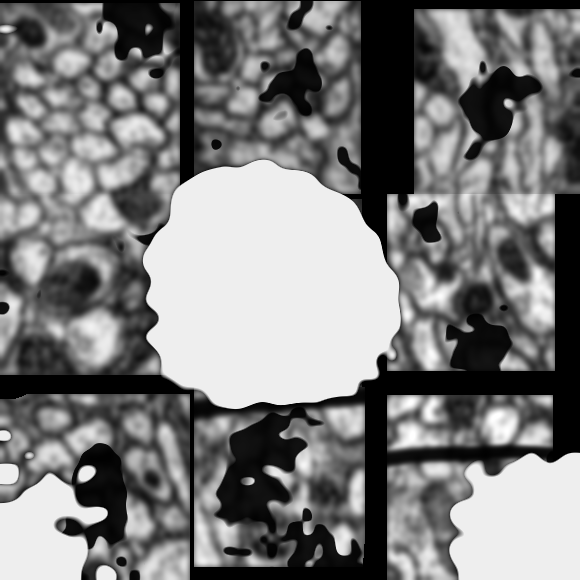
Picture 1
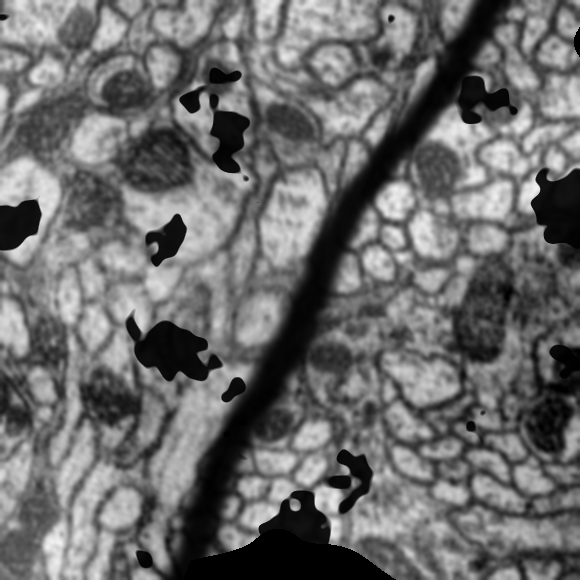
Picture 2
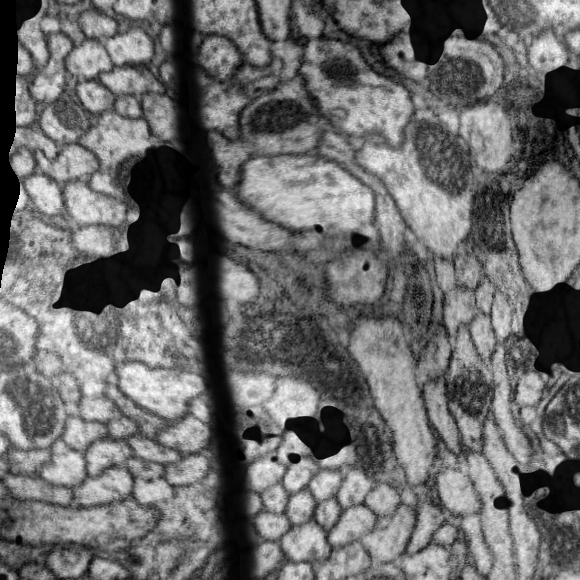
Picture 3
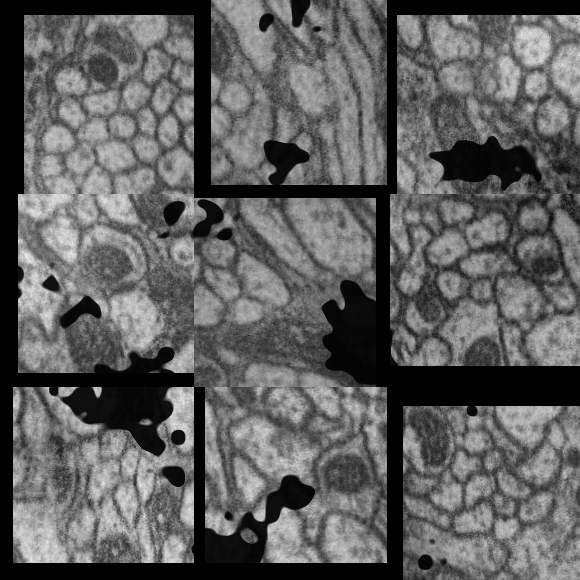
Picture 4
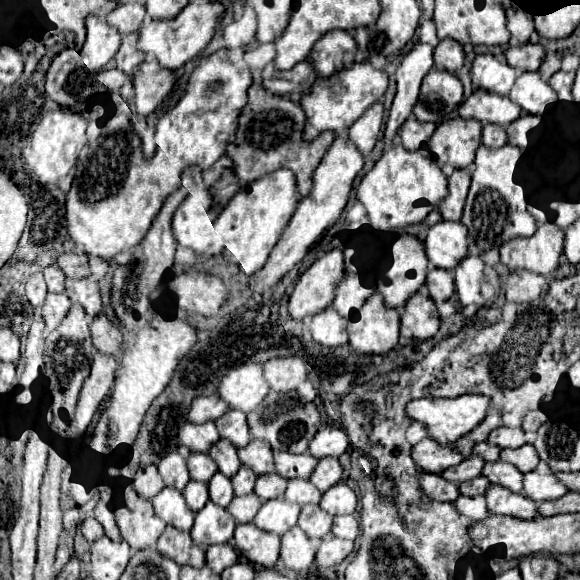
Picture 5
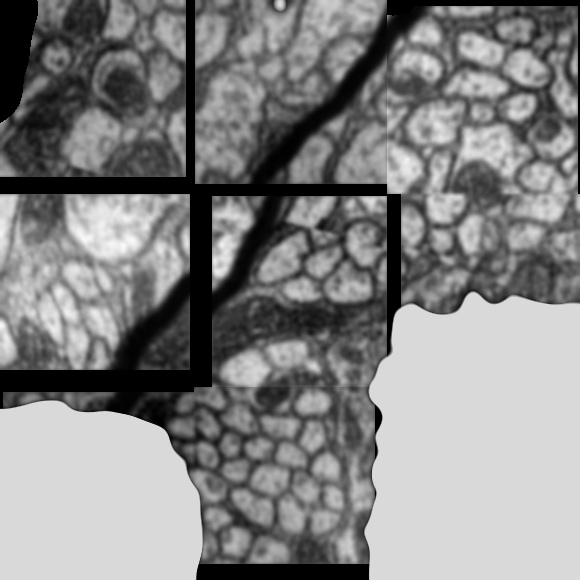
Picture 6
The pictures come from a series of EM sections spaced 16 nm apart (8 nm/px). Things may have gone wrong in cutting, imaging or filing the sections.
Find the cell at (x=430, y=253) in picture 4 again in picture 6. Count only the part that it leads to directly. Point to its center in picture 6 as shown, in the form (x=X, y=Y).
(x=524, y=68)

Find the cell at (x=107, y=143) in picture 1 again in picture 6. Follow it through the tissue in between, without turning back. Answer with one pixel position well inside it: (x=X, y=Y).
(x=269, y=479)

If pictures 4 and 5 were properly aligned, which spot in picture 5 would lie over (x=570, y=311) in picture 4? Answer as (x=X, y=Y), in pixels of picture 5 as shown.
(x=406, y=149)

